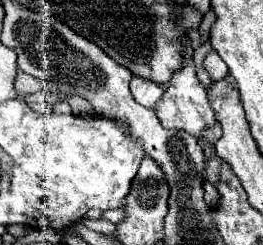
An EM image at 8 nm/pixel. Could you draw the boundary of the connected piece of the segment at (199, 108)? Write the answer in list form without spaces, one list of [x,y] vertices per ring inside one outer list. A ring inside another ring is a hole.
[[[182,33],[182,35],[178,35],[178,41],[184,47],[182,49],[182,67],[172,75],[170,83],[166,85],[166,91],[164,91],[162,99],[154,105],[154,111],[156,111],[156,115],[158,115],[158,119],[164,127],[182,129],[182,131],[188,131],[190,135],[198,137],[198,133],[204,129],[204,125],[214,125],[216,119],[214,119],[214,111],[210,111],[206,89],[196,77],[196,65],[192,61],[194,49],[190,45],[190,35]]]

